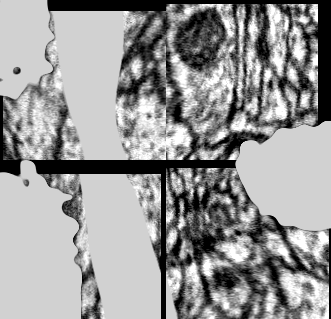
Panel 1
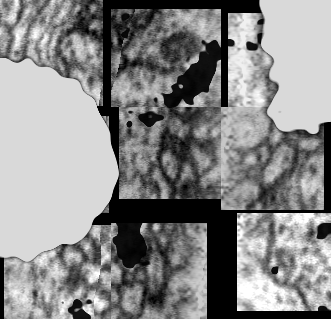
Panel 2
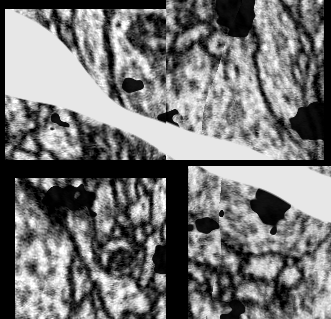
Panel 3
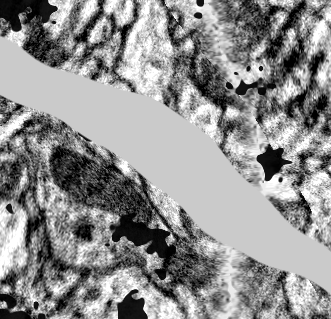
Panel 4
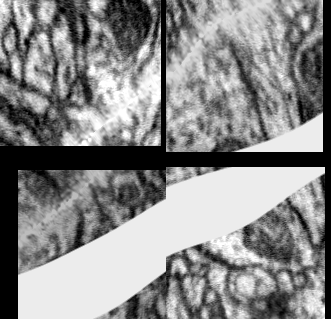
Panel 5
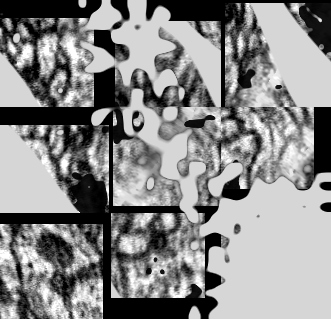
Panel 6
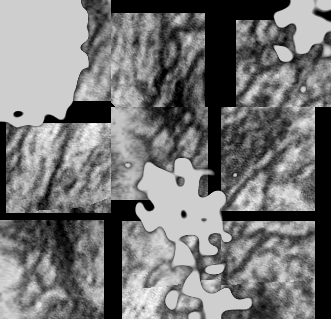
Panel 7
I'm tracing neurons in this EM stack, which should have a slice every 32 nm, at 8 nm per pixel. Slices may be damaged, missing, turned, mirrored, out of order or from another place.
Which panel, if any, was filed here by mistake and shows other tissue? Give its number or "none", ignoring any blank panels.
4

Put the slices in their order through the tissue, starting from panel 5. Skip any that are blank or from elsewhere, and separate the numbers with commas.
5, 1, 7, 3, 6, 2

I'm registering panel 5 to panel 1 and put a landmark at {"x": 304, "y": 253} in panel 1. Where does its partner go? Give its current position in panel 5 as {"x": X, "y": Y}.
{"x": 72, "y": 231}

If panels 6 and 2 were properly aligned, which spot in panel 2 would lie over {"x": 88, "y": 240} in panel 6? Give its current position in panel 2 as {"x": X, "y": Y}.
{"x": 141, "y": 32}

